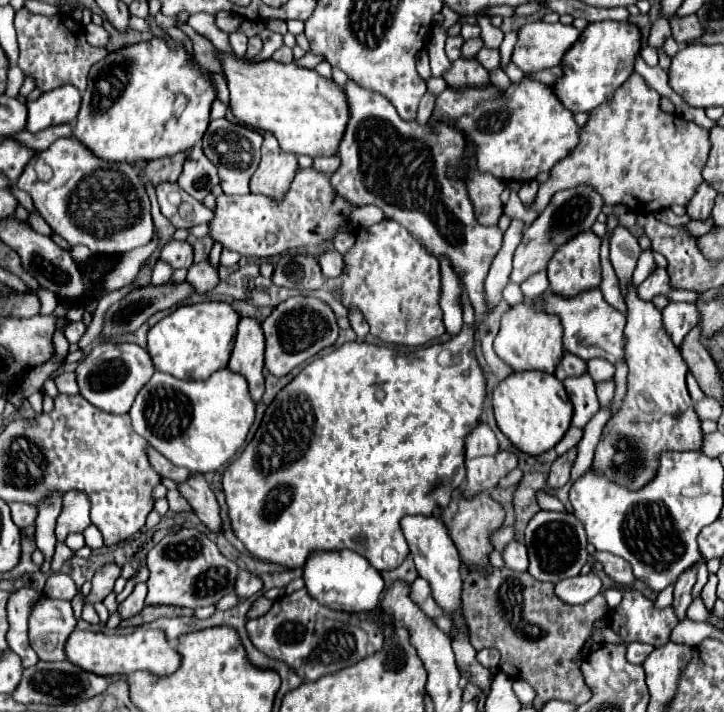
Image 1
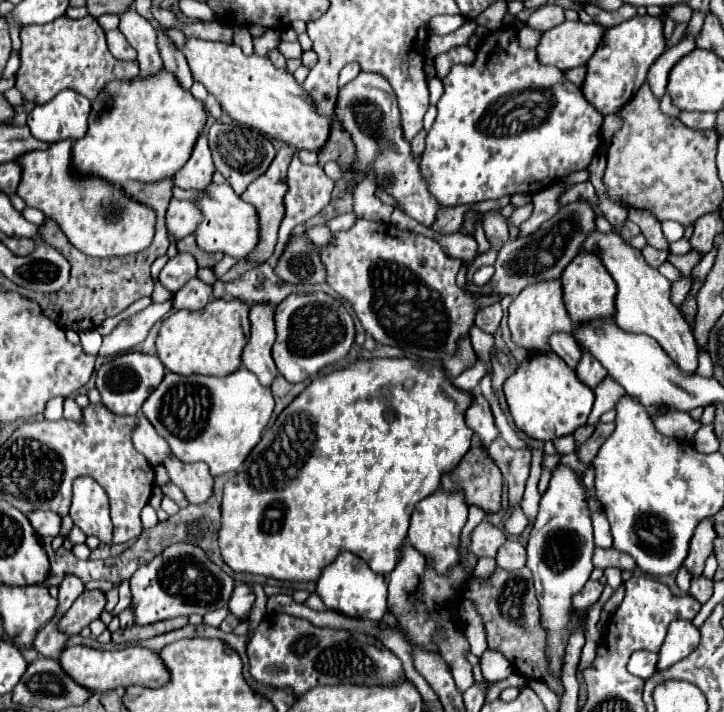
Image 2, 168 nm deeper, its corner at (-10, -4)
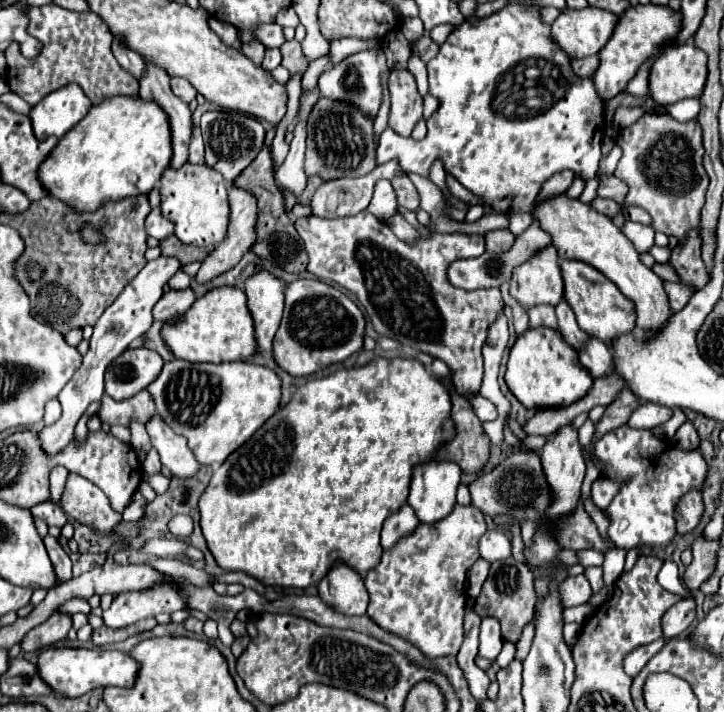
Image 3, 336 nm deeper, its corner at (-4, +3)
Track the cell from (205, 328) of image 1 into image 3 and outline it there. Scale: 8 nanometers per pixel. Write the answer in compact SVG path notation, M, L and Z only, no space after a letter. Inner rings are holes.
M232 286L212 288L206 296L198 298L190 310L178 318L170 320L162 326L160 336L174 358L182 358L188 362L234 362L234 360L250 360L254 356L254 322L246 308L246 294Z

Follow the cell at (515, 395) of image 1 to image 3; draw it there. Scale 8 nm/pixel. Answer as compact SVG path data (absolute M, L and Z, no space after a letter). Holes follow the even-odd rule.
M528 328L518 336L510 350L508 370L504 376L510 392L526 408L548 408L548 406L570 406L588 394L594 380L582 364L578 364L578 354L564 344L560 332L550 332L550 328Z

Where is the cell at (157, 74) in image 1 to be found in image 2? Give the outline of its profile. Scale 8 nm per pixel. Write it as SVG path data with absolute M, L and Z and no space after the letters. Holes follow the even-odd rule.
M160 71L152 79L136 77L134 81L110 81L96 101L92 103L90 125L82 139L72 145L72 171L78 177L100 177L112 185L122 185L124 181L156 183L160 179L176 175L190 159L192 147L202 133L206 123L204 105L192 97L186 89L176 83L176 77L168 71Z

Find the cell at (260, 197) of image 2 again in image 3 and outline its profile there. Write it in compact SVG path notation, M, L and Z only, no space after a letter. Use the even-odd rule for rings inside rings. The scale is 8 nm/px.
M232 186L230 192L228 192L228 198L230 198L230 234L228 238L216 246L216 250L202 262L202 268L198 270L196 274L196 282L210 282L212 278L228 272L230 268L234 268L242 256L252 250L254 242L256 242L256 222L258 222L258 200L256 196L250 192L250 190L244 190L244 188L238 188L238 186Z

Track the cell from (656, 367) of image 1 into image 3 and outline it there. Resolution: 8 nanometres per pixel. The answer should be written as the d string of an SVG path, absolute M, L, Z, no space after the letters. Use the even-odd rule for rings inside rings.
M566 194L538 204L532 216L536 216L542 228L546 228L554 236L554 246L560 258L590 262L620 288L620 292L634 304L636 328L644 332L660 332L668 326L674 312L670 308L664 282L642 264L636 248L630 244L624 232L614 226L610 218L602 216L592 206L586 206L580 200L566 198Z

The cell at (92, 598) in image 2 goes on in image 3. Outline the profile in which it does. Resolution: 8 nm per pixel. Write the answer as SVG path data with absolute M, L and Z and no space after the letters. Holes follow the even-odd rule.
M56 610L46 622L42 622L38 628L30 630L22 638L22 650L30 652L30 650L38 650L42 646L52 646L54 642L64 640L68 636L70 628L72 628L72 616Z

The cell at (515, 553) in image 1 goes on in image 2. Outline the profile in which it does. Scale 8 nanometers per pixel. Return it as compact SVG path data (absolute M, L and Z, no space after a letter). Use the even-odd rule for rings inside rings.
M506 541L498 553L496 553L496 563L500 569L506 571L514 571L514 569L522 569L526 565L526 549L522 543L518 541Z

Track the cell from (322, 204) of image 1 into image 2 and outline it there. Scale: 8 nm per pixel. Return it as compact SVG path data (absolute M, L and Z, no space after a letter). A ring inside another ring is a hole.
M210 183L204 189L204 197L196 201L196 207L202 211L202 223L196 227L196 243L202 251L208 253L224 253L236 259L244 259L258 243L258 235L260 235L260 227L258 227L258 213L256 209L242 201L228 183L216 185Z

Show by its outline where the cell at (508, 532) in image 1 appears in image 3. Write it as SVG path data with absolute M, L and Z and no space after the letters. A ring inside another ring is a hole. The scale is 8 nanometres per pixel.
M456 504L454 512L438 524L420 524L412 536L400 540L392 550L382 554L382 560L372 568L364 582L370 594L368 616L388 632L410 640L426 656L436 658L444 654L456 654L464 640L464 606L466 606L466 572L480 558L478 542L486 532L484 514L476 506Z

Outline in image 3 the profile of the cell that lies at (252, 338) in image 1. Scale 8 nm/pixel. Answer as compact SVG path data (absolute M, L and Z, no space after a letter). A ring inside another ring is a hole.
M262 270L246 280L244 292L254 320L256 354L272 354L272 338L282 318L284 282Z

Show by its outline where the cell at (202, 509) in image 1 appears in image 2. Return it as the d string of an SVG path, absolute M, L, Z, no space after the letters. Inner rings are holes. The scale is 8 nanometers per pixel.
M168 455L164 467L170 481L184 491L190 503L204 503L212 495L214 481L206 463L184 463L176 455Z

